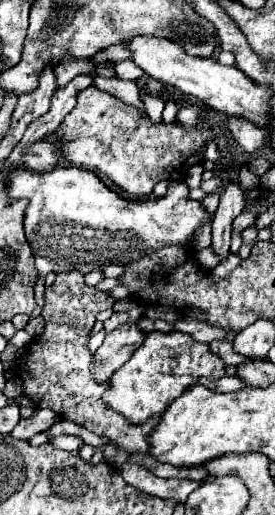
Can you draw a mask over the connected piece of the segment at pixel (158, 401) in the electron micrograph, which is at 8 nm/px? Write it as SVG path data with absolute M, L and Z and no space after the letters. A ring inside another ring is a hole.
M148 333L144 343L132 353L132 357L110 377L110 389L104 393L104 403L122 413L130 423L144 423L152 415L160 415L178 395L186 391L196 379L208 377L218 381L224 377L224 361L214 355L206 343L194 341L190 335L172 333Z

